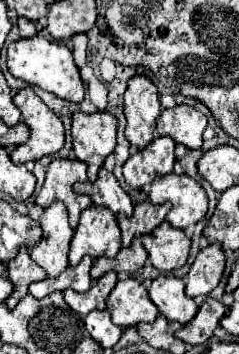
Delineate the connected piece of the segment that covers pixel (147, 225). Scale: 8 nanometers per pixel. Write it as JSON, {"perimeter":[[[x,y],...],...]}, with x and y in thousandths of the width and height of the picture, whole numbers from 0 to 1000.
{"perimeter":[[[623,565],[565,576],[565,605],[548,616],[531,616],[523,605],[490,610],[506,661],[515,661],[515,695],[540,695],[548,678],[565,667],[598,667],[598,661],[632,661],[699,610],[715,576],[674,576],[649,582]]]}

